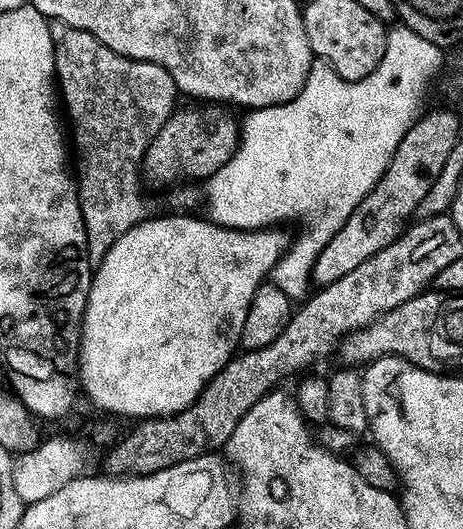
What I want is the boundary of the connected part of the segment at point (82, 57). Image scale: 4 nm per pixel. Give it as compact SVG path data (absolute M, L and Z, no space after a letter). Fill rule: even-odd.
M51 21L50 26L55 48L57 89L65 106L66 120L67 117L71 120L72 129L69 129L69 133L70 136L71 133L75 136L73 153L74 156L75 153L79 156L77 188L81 215L87 232L87 253L92 262L98 263L107 254L109 247L113 247L113 243L117 243L117 239L125 235L125 231L146 221L149 216L147 197L143 194L145 185L141 180L143 156L149 143L157 135L157 131L161 131L163 124L175 112L177 90L165 67L157 67L157 63L117 55L117 51L105 47L101 39L89 35L89 31L69 27L60 21Z

